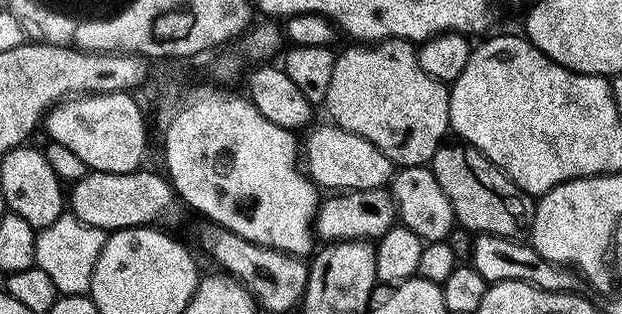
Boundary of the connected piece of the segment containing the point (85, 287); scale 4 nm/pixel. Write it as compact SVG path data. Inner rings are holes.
M65 213L58 221L54 221L54 225L39 228L35 266L50 276L60 295L88 295L92 289L94 265L98 265L98 253L102 253L108 237L109 232L86 225L75 215Z

